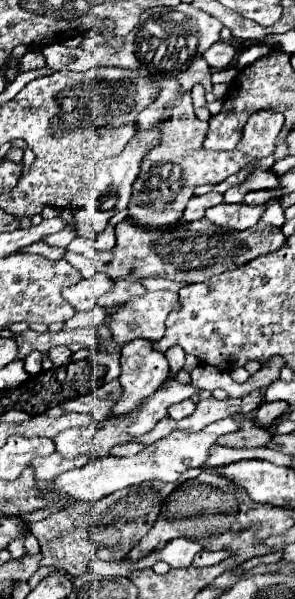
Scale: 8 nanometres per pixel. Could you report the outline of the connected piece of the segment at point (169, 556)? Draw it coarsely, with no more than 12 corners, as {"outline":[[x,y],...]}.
{"outline":[[170,540],[162,550],[134,562],[130,570],[146,570],[156,562],[172,568],[190,566],[200,546],[194,540]]}

